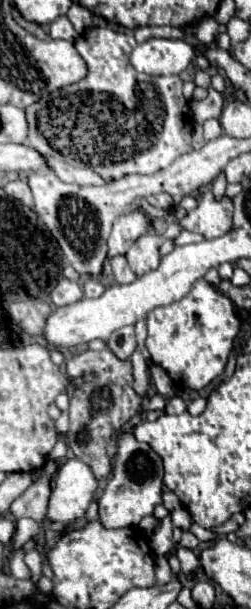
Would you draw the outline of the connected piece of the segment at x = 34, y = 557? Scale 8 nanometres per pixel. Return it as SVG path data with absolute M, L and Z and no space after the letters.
M33 548L33 550L29 550L29 552L25 554L25 564L31 568L33 582L37 582L39 576L41 576L41 564L43 564L43 558L41 558L41 554L39 554L37 548Z

